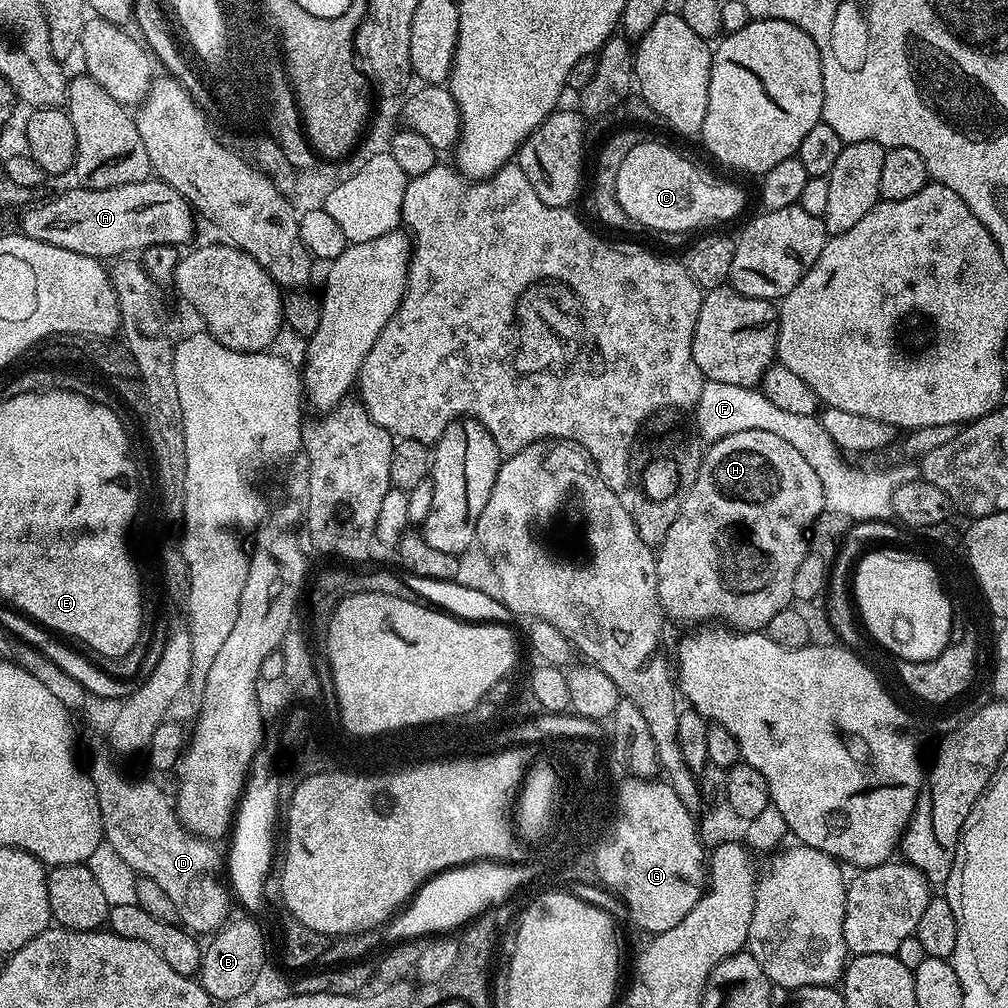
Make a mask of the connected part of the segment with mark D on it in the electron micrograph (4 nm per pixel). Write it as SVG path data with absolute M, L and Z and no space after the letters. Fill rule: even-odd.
M105 752L98 753L92 760L92 768L90 767L92 785L100 807L100 821L104 823L104 840L118 852L119 857L133 869L137 877L153 879L166 890L168 897L177 906L179 923L189 932L219 932L229 919L228 900L230 902L230 888L226 883L226 864L222 859L222 852L216 849L217 845L213 841L203 840L201 836L195 836L185 828L169 793L167 796L158 785L151 784L148 780L131 780L126 773L116 769L115 762L111 760L113 757Z

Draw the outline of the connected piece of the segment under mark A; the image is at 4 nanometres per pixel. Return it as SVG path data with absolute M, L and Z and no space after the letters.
M159 178L106 190L73 186L69 192L41 204L33 203L19 214L19 231L23 235L50 246L62 246L62 250L74 250L74 254L93 256L101 262L107 261L107 256L124 258L159 244L181 246L196 228L192 221L194 209L188 199Z

